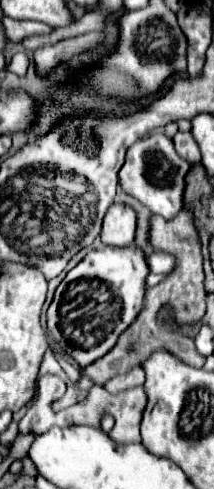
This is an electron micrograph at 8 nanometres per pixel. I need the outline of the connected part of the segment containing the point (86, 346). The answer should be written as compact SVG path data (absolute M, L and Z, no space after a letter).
M104 246L88 252L56 288L54 300L46 312L48 334L80 368L86 368L116 344L118 336L142 310L146 276L148 264L140 248Z

